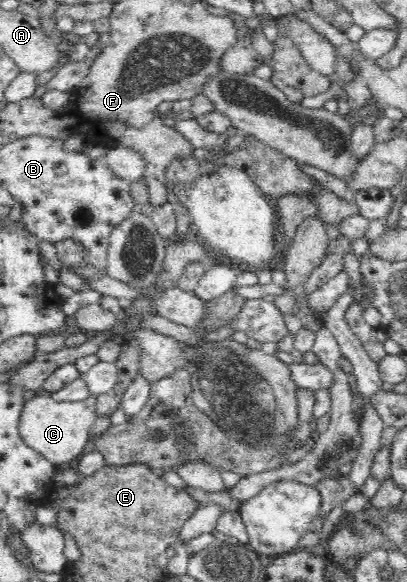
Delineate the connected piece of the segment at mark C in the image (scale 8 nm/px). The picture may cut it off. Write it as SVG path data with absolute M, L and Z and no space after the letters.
M30 394L22 411L19 424L21 438L29 448L42 454L55 466L71 463L88 449L88 433L98 418L93 395L76 402L54 401L48 394Z

